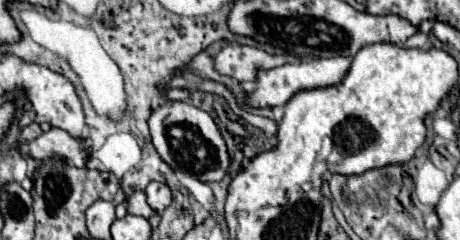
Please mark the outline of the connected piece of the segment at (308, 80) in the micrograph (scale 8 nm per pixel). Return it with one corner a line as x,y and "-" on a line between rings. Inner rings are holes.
309,58
309,61
287,63
271,70
259,70
255,78
255,90
245,98
245,104
249,108
275,108
285,106
289,98
299,90
311,90
321,88
329,84
339,84
341,76
349,70
347,58

